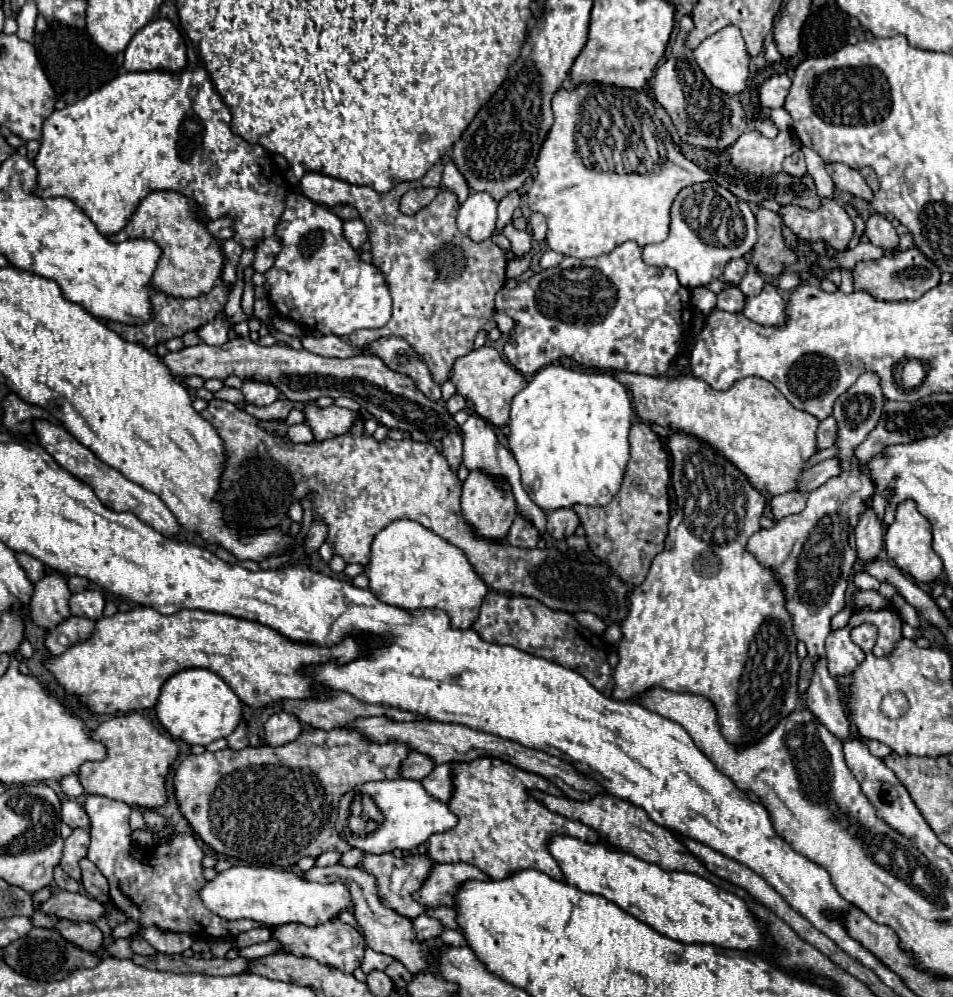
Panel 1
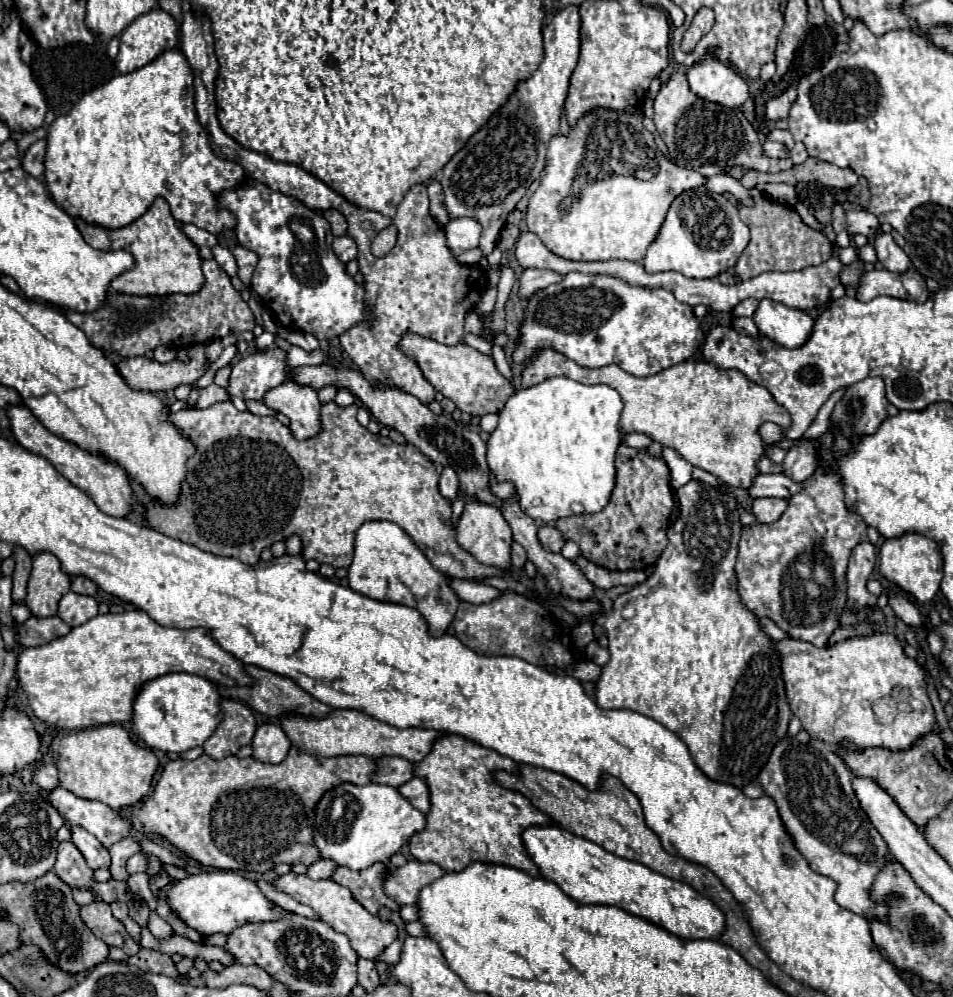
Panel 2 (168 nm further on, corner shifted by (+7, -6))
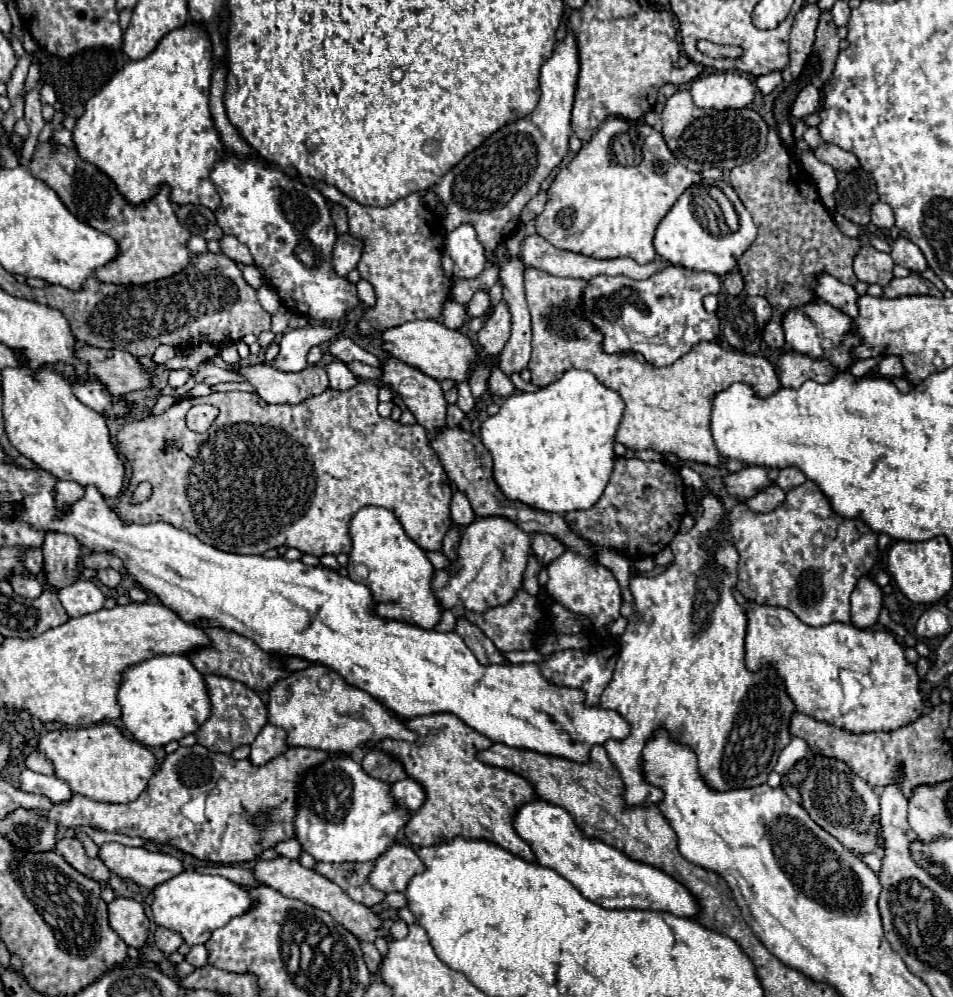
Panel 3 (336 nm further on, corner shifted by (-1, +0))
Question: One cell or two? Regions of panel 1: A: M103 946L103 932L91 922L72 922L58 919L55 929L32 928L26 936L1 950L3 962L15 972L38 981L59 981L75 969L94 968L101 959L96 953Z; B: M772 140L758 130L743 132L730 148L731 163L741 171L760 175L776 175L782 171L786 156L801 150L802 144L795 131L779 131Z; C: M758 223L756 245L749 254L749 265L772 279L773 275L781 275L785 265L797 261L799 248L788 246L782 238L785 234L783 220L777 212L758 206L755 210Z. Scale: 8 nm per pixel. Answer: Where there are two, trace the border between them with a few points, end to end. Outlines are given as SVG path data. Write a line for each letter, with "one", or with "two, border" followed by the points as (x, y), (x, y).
A: two, border (54, 929), (65, 939), (95, 953)
B: one
C: one

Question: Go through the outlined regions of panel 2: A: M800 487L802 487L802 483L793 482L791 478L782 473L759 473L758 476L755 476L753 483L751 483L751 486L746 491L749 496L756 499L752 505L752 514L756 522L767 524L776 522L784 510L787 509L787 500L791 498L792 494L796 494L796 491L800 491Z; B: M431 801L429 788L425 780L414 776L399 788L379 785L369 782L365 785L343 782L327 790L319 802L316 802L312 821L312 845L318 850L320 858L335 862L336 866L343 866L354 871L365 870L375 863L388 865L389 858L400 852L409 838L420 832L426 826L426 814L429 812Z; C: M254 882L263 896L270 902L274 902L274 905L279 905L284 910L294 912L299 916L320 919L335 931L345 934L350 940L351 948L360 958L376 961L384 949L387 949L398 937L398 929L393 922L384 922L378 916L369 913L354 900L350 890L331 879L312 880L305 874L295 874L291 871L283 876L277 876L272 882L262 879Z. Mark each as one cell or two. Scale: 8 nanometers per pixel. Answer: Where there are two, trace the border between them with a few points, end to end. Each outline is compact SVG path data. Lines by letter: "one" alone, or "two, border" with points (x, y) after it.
A: two, border (755, 498), (782, 497), (786, 501)
B: two, border (397, 788), (412, 805), (425, 815)
C: two, border (271, 882), (275, 888), (287, 893), (304, 905), (308, 905), (318, 918)

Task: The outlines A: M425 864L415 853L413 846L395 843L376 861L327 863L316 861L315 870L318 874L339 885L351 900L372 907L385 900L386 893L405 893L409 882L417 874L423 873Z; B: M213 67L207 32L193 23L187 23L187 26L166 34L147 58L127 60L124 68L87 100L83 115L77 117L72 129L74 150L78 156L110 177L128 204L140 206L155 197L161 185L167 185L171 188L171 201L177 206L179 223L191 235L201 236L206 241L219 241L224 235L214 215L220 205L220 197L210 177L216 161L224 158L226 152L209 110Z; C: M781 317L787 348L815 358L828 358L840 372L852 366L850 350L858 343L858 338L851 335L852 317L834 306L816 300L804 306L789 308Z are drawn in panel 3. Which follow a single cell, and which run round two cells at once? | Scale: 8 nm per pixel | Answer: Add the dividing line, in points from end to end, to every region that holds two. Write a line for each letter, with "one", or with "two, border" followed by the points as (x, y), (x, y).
A: two, border (374, 861), (368, 875), (368, 881), (385, 893)
B: two, border (177, 206), (195, 203), (204, 205), (213, 211)
C: one

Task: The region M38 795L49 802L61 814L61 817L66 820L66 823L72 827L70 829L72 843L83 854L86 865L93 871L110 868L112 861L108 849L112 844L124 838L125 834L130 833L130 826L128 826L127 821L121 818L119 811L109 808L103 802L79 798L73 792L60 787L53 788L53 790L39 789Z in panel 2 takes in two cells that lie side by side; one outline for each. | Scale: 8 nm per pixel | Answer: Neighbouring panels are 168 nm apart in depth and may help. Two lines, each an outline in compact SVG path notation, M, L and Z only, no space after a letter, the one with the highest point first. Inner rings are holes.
M60 787L53 790L39 789L38 795L49 802L68 825L83 827L106 849L130 833L130 826L121 818L119 811L109 808L103 802L79 798Z
M72 826L70 832L72 834L72 843L83 854L89 868L93 871L110 868L112 861L108 849L104 848L103 844L93 834L80 826Z

